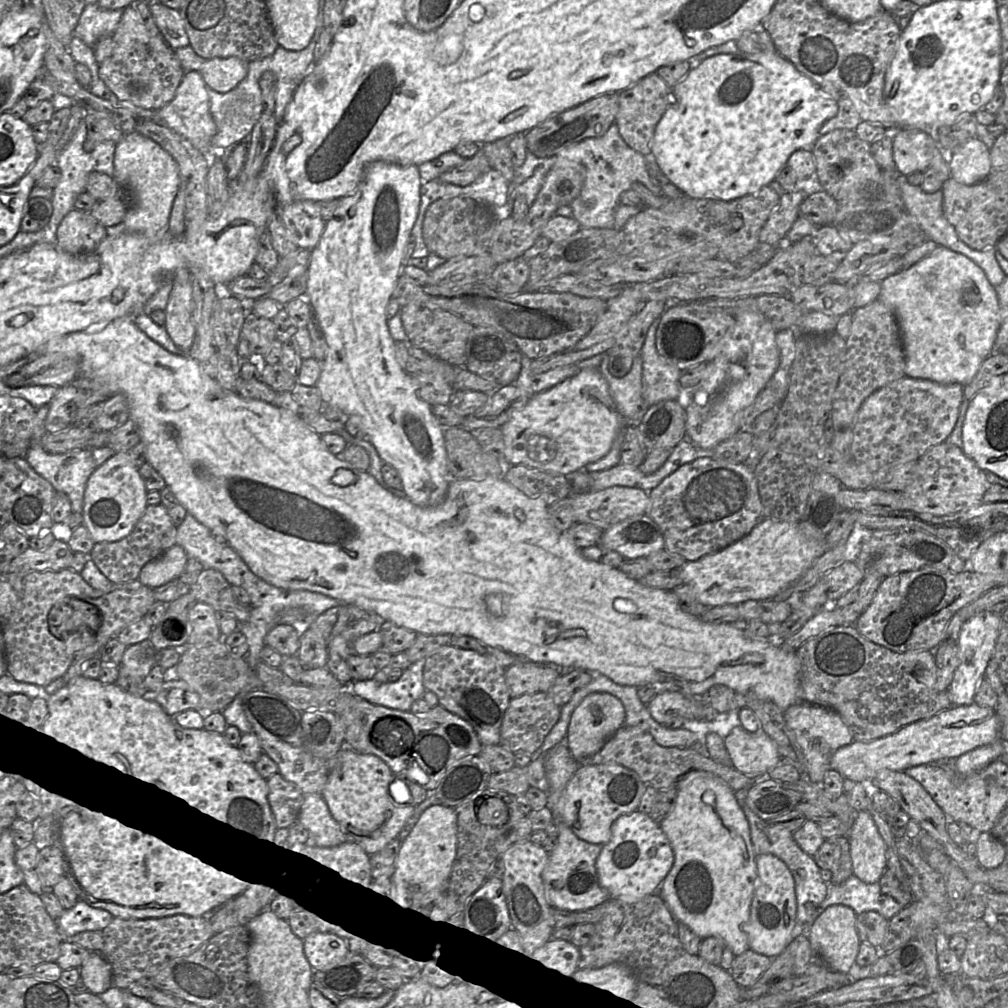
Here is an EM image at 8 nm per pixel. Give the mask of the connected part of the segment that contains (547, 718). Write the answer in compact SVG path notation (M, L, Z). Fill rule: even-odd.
M536 692L511 698L502 720L500 745L513 753L526 751L534 754L557 723L560 712L561 707L554 702L547 692Z

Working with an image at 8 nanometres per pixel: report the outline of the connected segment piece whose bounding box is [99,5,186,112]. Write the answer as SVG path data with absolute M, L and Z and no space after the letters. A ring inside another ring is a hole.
M135 5L128 6L122 11L122 18L117 29L112 34L113 48L111 55L100 64L99 76L106 86L121 101L128 101L133 106L156 112L168 104L175 96L180 86L185 71L173 50L163 37L152 35L144 24L144 21Z

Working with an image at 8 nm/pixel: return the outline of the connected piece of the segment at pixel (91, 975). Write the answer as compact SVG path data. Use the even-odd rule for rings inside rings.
M90 951L79 967L80 981L85 990L100 995L112 987L112 968L101 953Z

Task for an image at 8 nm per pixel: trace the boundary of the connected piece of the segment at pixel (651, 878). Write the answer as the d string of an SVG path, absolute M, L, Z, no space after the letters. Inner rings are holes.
M638 810L620 816L612 825L612 835L596 860L600 886L610 898L635 903L658 890L674 863L673 849L661 829L648 814Z

